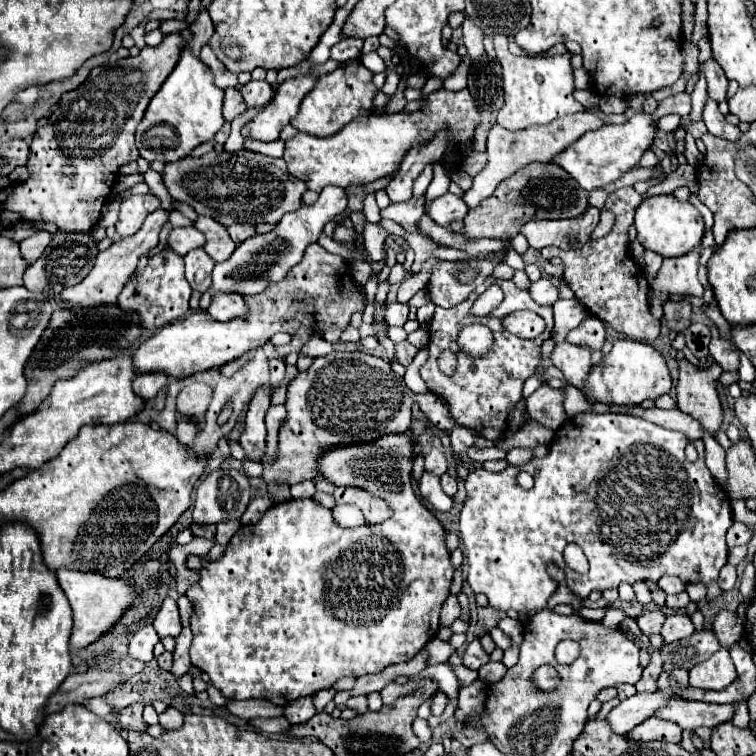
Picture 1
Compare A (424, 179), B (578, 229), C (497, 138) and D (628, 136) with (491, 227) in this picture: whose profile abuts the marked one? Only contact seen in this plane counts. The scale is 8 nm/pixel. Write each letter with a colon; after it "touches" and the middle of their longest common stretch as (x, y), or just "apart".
A: apart
B: touches (553, 218)
C: touches (507, 178)
D: touches (570, 175)

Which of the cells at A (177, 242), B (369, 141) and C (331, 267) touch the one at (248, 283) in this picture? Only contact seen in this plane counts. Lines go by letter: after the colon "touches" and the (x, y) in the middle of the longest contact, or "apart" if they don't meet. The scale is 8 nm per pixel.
A: apart
B: touches (334, 185)
C: touches (284, 276)

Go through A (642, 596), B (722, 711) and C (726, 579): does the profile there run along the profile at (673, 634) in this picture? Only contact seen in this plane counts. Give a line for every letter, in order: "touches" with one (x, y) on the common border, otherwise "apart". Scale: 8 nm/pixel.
A: apart
B: apart
C: apart

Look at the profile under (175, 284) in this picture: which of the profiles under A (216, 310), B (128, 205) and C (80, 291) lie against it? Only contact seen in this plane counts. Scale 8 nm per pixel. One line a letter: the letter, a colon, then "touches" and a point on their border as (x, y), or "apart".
A: apart
B: apart
C: touches (124, 286)

